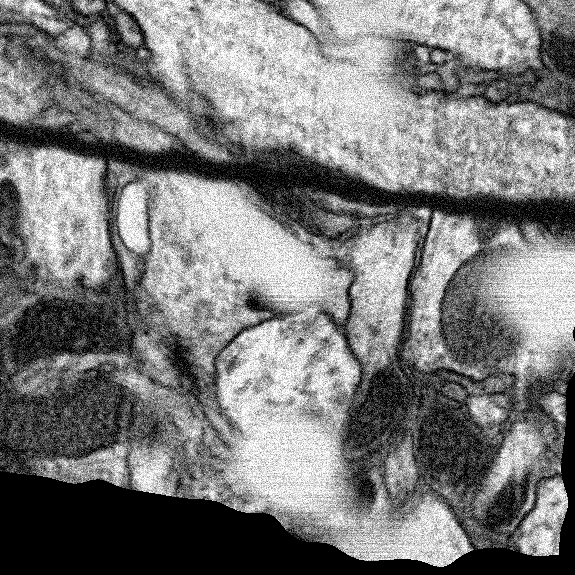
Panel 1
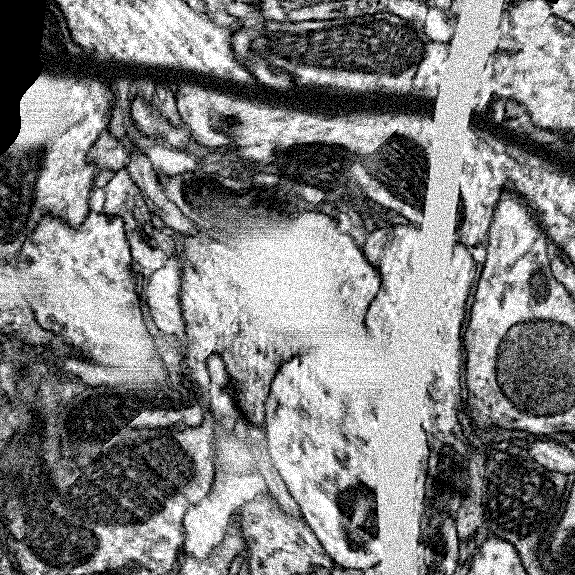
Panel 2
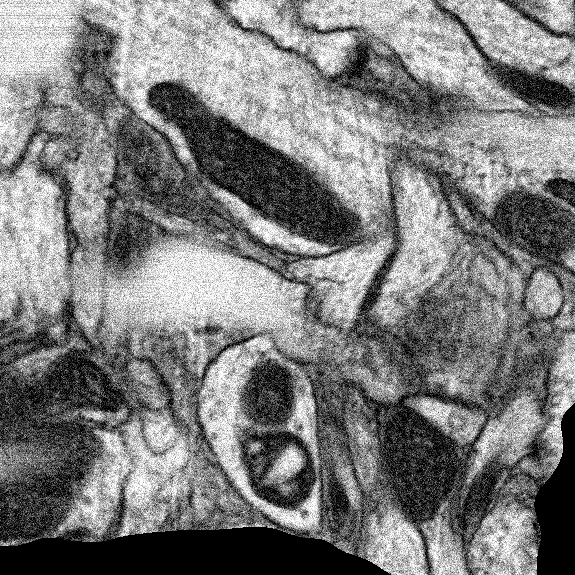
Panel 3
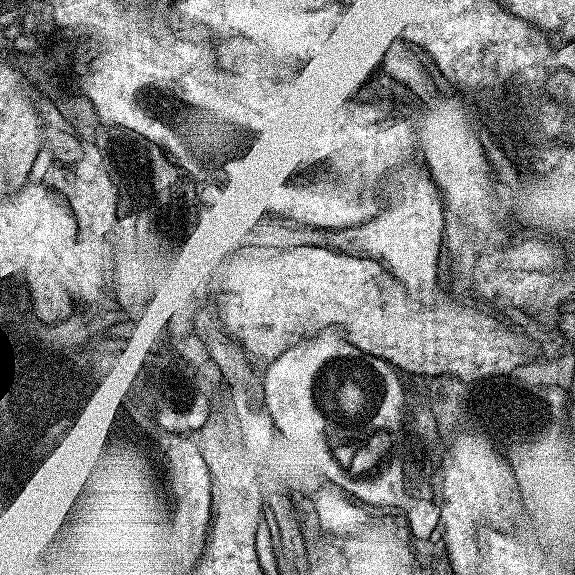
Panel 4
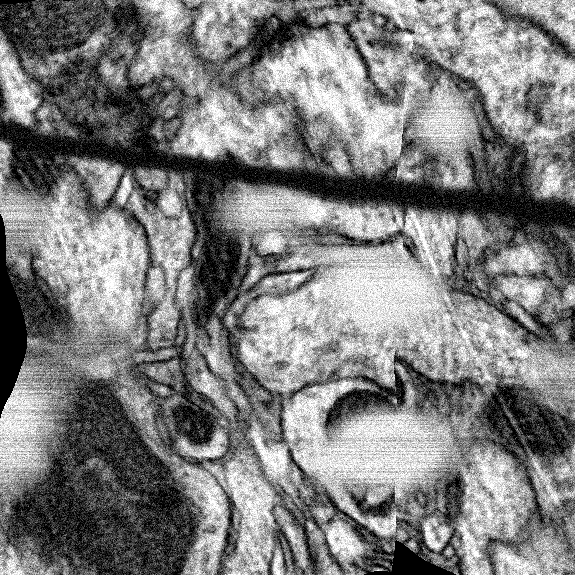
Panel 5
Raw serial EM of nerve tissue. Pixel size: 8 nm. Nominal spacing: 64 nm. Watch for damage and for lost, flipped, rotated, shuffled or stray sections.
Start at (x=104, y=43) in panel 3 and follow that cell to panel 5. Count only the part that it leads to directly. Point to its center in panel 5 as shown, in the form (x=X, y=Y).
(x=170, y=106)

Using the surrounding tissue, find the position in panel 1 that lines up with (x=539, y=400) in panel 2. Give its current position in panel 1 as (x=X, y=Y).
(x=478, y=342)

